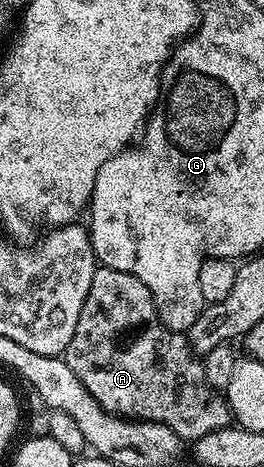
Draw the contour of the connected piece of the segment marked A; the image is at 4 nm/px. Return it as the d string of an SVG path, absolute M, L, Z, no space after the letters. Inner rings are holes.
M96 267L93 283L89 285L89 294L85 298L85 306L81 306L81 318L77 318L77 330L73 334L73 342L69 342L65 359L69 370L73 370L73 374L77 374L81 386L85 386L85 390L89 394L93 394L93 398L99 403L100 407L112 416L124 416L129 420L148 420L149 422L164 424L169 426L169 430L173 430L173 434L177 434L180 441L183 442L193 442L197 438L201 438L201 434L213 434L213 430L221 430L232 423L231 407L216 389L209 386L203 369L203 361L191 349L191 343L187 340L186 335L182 332L171 332L164 326L158 310L155 309L153 294L149 290L149 286L145 286L145 282L141 282L141 278L137 278L133 274L125 274L125 270Z

